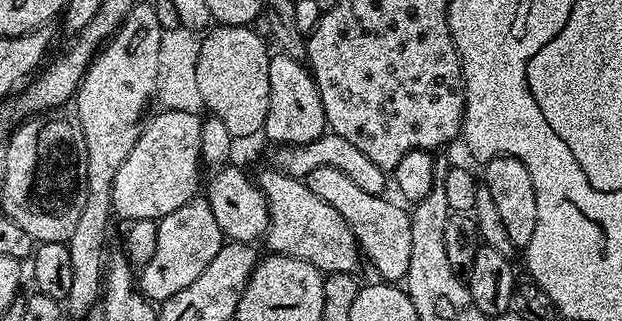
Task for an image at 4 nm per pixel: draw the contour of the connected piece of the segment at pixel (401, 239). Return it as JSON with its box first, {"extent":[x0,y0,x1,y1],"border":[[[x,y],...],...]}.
{"extent":[303,167,412,283],"border":[[[319,167],[307,174],[303,180],[315,195],[321,197],[337,209],[358,239],[362,256],[373,265],[382,280],[397,283],[404,280],[409,269],[410,248],[412,246],[412,223],[405,208],[387,200],[386,196],[373,196],[346,178],[333,167]]]}

